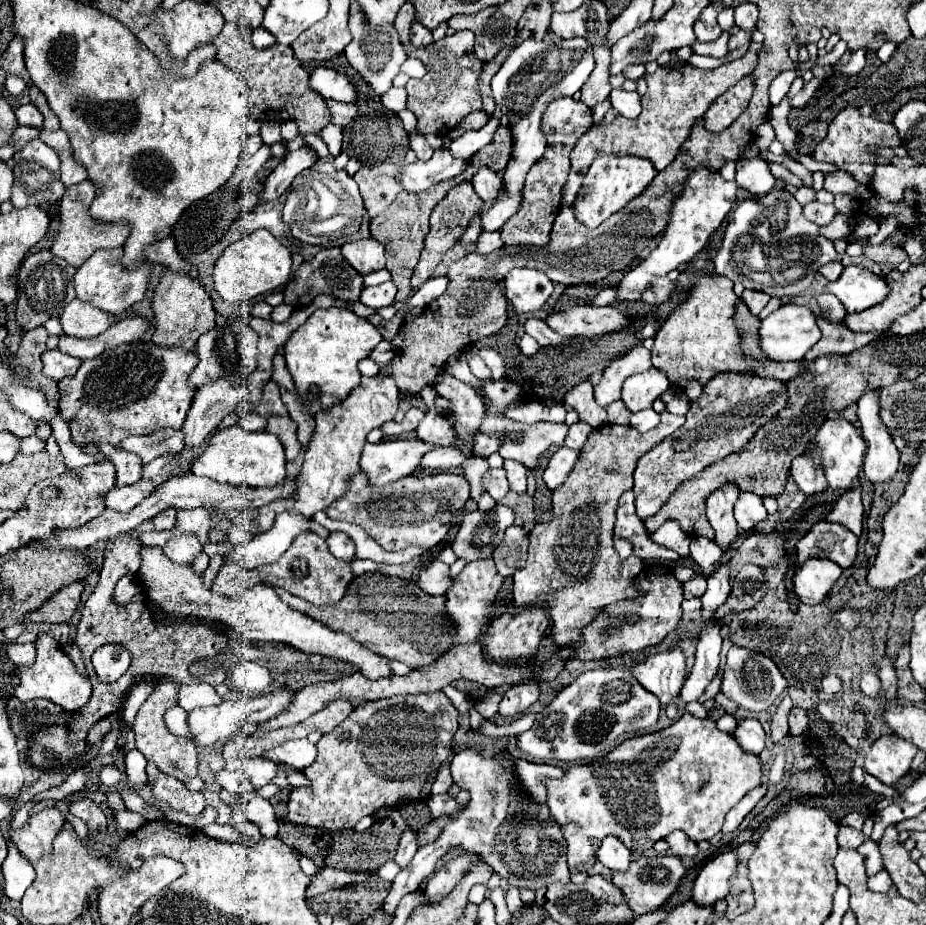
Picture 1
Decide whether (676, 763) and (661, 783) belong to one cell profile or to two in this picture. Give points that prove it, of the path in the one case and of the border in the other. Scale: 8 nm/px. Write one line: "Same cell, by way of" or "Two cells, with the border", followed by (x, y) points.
Same cell, by way of (670, 774)

